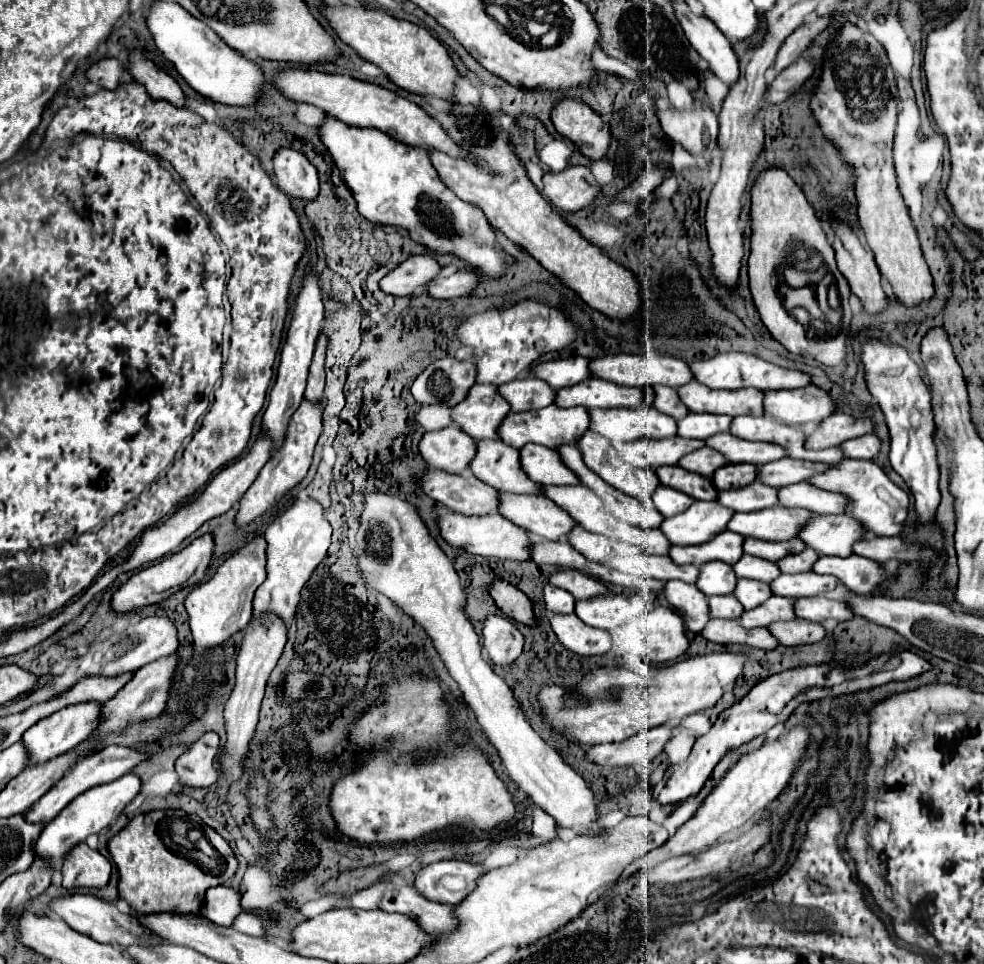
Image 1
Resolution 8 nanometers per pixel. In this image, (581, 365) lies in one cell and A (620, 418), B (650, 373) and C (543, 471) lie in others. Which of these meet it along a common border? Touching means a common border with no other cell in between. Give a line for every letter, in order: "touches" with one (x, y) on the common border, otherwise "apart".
A: apart
B: touches (589, 367)
C: apart

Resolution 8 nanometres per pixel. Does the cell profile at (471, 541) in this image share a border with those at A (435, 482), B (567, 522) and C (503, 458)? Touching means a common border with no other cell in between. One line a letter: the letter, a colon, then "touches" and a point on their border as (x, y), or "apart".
A: touches (470, 515)
B: touches (516, 524)
C: apart

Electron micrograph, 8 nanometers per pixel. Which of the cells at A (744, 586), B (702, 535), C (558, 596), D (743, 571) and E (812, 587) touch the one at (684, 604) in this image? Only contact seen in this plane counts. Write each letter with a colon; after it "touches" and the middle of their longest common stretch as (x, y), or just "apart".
A: apart
B: apart
C: apart
D: apart
E: apart

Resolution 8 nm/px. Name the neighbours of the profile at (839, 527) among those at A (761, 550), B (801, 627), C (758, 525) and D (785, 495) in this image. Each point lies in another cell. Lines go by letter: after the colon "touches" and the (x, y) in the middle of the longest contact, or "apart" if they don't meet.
A: touches (803, 541)
B: apart
C: touches (805, 525)
D: touches (830, 514)

